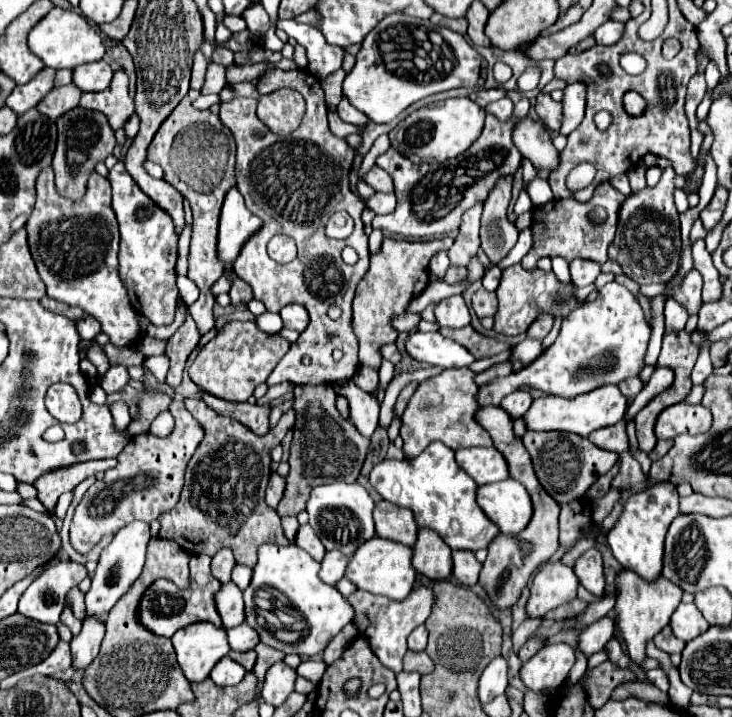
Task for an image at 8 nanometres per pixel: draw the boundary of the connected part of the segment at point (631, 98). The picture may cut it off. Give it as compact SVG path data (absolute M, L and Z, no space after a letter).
M627 91L623 97L623 103L625 103L625 111L629 115L639 115L645 109L645 99L635 91Z

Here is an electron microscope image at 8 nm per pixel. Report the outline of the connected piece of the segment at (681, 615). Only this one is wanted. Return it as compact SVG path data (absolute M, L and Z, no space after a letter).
M681 603L673 613L671 627L675 637L679 637L681 641L691 641L693 637L699 637L701 633L705 633L705 629L709 629L711 625L705 621L705 617L701 617L701 611L693 603L689 605Z

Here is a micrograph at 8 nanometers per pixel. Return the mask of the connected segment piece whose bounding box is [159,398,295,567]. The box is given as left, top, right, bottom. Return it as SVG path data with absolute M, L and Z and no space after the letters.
M187 398L185 407L205 429L205 439L189 461L179 503L159 517L159 537L177 541L191 555L213 557L219 549L227 547L233 551L237 563L253 567L257 563L259 545L287 545L277 511L265 503L265 489L271 475L271 449L293 429L295 409L289 409L281 417L271 429L273 433L261 437L239 421L213 413L201 399Z

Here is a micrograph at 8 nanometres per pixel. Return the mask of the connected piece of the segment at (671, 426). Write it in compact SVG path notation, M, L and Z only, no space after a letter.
M677 403L663 409L655 423L655 435L659 439L675 439L681 433L697 435L705 433L713 423L713 415L703 405Z

